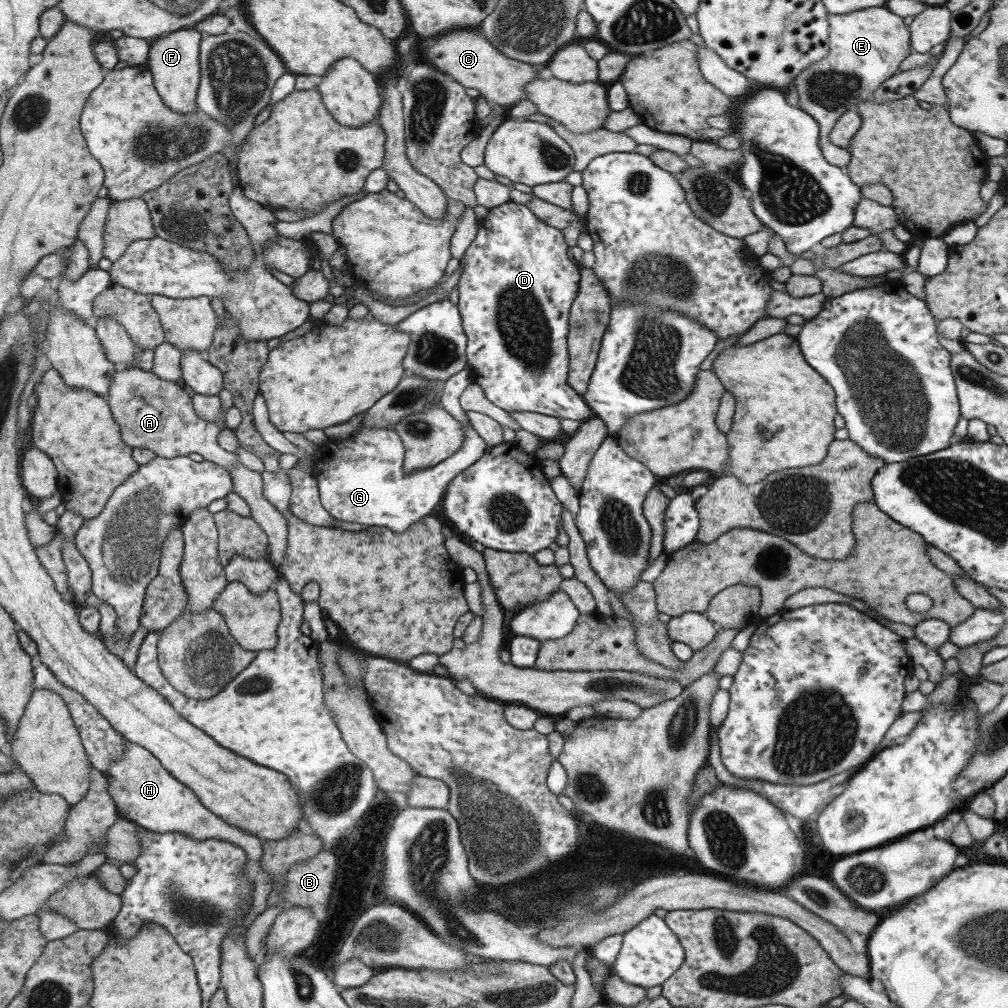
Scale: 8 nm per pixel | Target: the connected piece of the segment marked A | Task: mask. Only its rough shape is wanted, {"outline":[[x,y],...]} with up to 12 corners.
{"outline":[[117,369],[105,396],[121,441],[228,473],[221,423],[173,381]]}

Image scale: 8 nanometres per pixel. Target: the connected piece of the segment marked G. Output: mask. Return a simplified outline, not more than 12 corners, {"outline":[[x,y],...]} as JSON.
{"outline":[[445,380],[441,405],[463,443],[403,474],[401,440],[360,426],[312,461],[320,505],[337,521],[403,532],[485,453],[459,395]]}

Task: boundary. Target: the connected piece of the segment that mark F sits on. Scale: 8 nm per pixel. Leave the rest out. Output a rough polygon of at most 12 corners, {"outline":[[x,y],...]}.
{"outline":[[188,27],[148,50],[152,84],[171,110],[196,110],[201,34]]}

